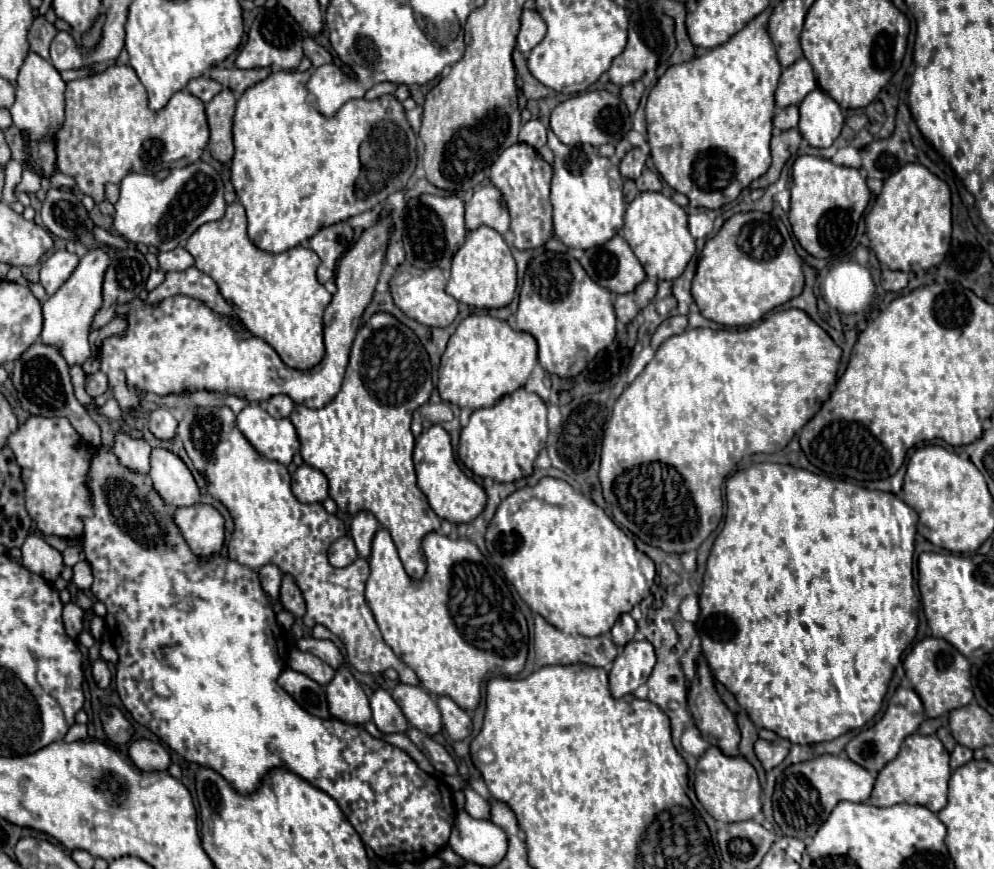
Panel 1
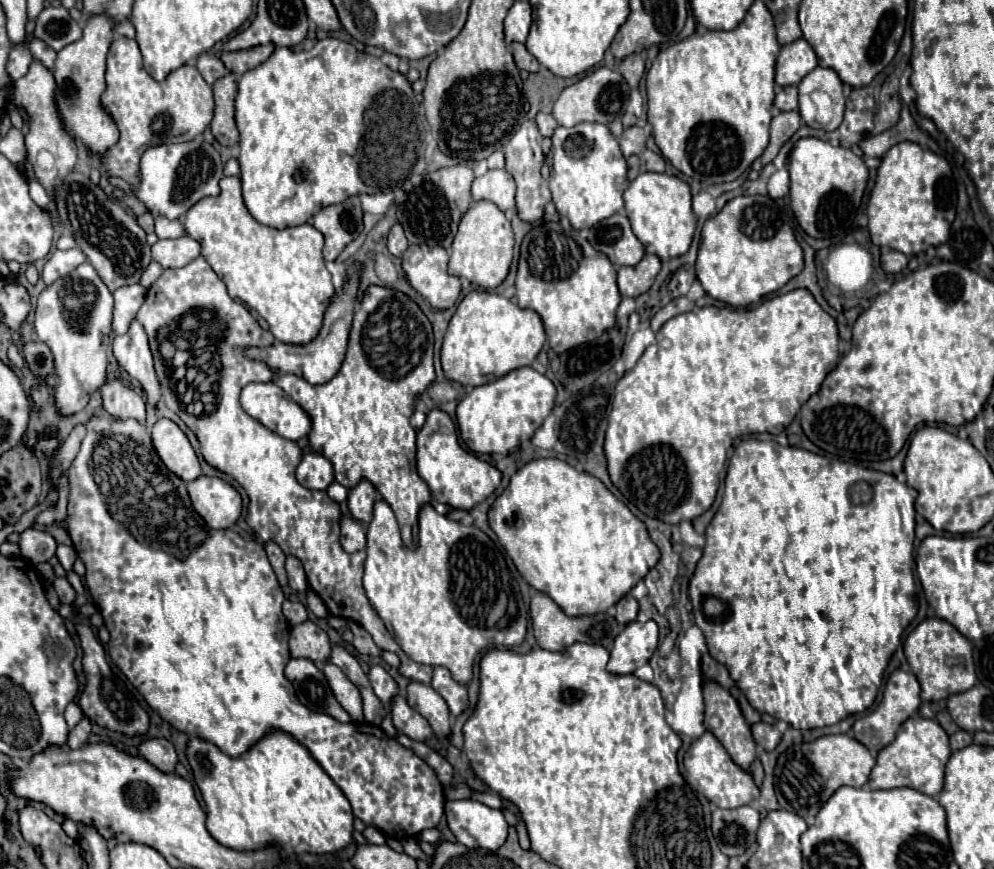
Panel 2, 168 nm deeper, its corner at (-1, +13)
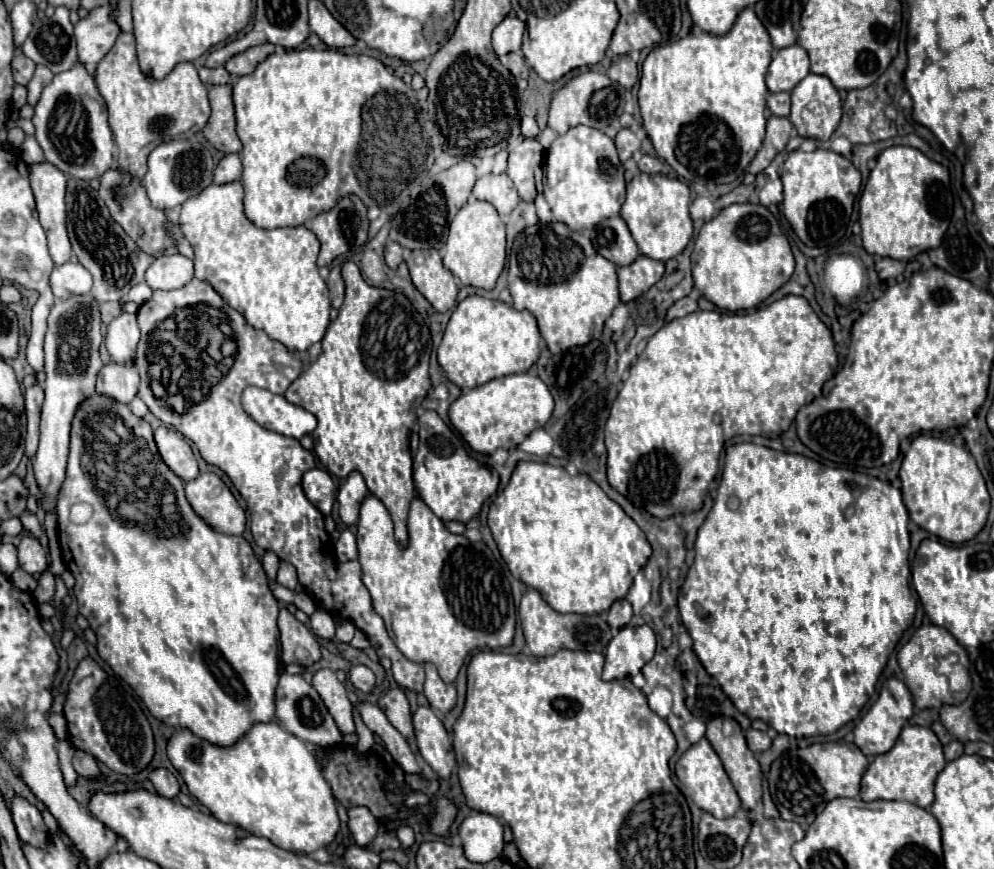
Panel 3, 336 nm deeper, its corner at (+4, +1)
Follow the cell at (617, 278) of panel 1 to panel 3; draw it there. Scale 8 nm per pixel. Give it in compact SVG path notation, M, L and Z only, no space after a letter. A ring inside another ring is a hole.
M615 215L613 219L603 219L597 227L589 231L589 237L599 255L615 265L629 265L639 255L639 247L633 241L631 231L621 215Z

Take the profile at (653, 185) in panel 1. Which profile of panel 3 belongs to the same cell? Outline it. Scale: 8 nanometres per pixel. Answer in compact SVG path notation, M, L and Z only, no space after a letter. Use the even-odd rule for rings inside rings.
M643 155L643 157L639 159L639 171L649 173L649 175L653 175L653 173L661 173L661 171L663 171L663 165L665 165L665 163L663 163L659 157Z

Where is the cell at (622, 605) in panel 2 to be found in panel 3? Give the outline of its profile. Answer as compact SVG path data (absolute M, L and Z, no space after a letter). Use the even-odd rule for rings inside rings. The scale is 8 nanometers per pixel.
M619 599L613 603L613 607L607 613L607 623L611 625L613 631L619 631L621 627L625 627L631 621L631 603L627 599Z

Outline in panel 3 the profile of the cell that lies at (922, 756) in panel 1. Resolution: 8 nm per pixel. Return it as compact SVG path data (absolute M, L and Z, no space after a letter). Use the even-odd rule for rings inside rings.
M905 725L893 749L889 749L883 755L875 755L869 767L865 769L861 777L861 799L901 799L927 809L935 799L933 783L939 771L945 767L945 763L947 761L943 757L943 745L929 727Z

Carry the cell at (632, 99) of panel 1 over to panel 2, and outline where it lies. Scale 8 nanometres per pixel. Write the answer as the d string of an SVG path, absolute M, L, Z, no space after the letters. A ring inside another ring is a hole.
M634 53L628 55L620 65L618 65L618 73L626 79L626 83L630 83L630 89L638 89L638 81L644 75L644 59Z

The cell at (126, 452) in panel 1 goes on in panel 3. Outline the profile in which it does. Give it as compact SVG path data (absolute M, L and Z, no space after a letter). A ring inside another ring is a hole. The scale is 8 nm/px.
M109 361L101 367L97 375L97 393L107 395L115 401L129 403L139 389L139 371L135 363L123 365L117 361Z

